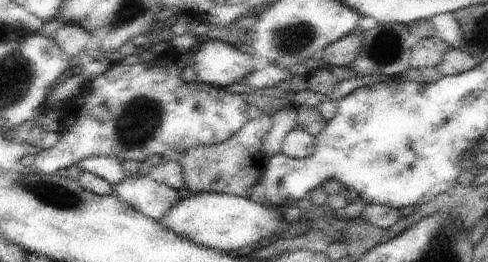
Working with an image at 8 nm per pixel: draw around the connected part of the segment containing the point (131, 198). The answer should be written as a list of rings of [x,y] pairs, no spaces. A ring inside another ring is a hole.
[[[149,174],[126,177],[115,186],[115,193],[122,202],[157,221],[181,200],[175,188],[154,180]]]

